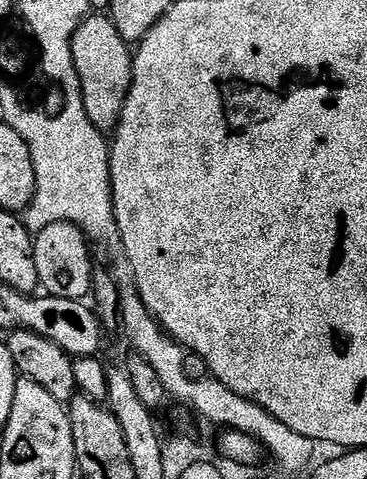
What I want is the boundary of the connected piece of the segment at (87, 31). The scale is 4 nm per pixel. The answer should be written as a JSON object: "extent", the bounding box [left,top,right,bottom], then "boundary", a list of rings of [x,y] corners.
{"extent":[73,16,134,132],"boundary":[[[108,16],[86,17],[73,37],[73,59],[75,60],[75,72],[79,76],[81,85],[83,108],[87,112],[91,124],[95,124],[97,130],[113,132],[117,129],[117,121],[121,118],[129,89],[133,83],[133,55],[134,51],[131,49],[130,43],[125,42],[123,36],[119,36],[113,19]]]}

